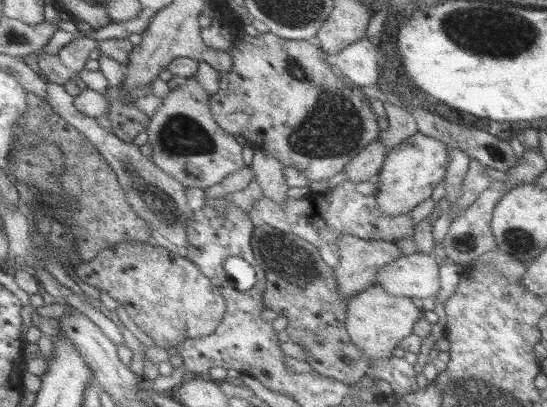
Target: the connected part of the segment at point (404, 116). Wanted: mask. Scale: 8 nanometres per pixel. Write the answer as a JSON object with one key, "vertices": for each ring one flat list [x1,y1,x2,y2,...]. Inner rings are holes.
{"vertices":[[383,99,384,112,386,113,388,126,386,130,381,130,378,141,384,143,387,150,399,145,406,137,416,132,416,125,412,115,400,105,394,105]]}

